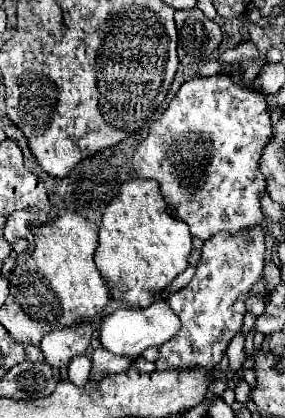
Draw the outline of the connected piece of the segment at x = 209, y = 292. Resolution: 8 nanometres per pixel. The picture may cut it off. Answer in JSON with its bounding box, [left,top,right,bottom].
[157,225,267,369]

